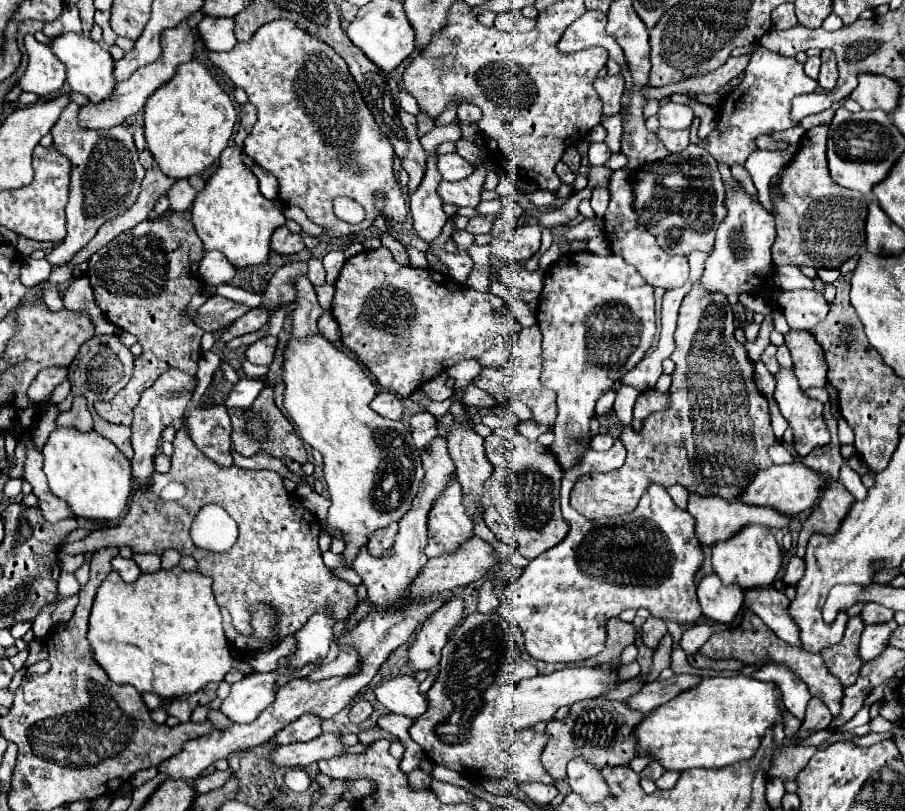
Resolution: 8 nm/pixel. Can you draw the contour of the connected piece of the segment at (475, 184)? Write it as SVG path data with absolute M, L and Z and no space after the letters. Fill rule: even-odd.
M487 161L482 168L476 168L470 178L464 178L458 182L442 180L438 186L438 194L448 204L476 208L480 204L482 186L484 186L486 174L490 169L495 169L495 167L491 161Z

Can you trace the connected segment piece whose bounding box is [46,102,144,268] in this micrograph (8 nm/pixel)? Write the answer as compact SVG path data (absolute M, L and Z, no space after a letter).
M70 102L50 130L56 150L60 150L72 162L70 200L66 206L68 234L62 244L46 254L46 260L52 268L64 266L68 260L72 260L72 256L80 252L88 240L92 240L96 230L106 220L128 210L136 202L140 194L140 184L144 180L144 168L138 162L132 134L124 126L114 126L108 130L84 130L78 126L76 120L78 110L78 104Z

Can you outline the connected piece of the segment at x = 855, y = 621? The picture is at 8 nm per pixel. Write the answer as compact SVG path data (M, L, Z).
M860 616L850 618L842 642L838 642L836 646L830 646L828 650L820 652L820 656L824 658L828 670L844 686L852 686L856 682L858 670L862 666L862 660L858 658L858 642L860 642L862 630L864 630L864 624L862 624Z

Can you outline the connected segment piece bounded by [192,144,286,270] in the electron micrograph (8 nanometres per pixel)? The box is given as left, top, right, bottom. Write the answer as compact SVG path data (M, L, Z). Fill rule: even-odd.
M230 144L222 152L216 174L206 182L206 188L196 196L192 206L192 224L206 250L220 250L236 270L266 264L272 232L286 222L284 204L268 200L258 190L258 180L246 170L242 152Z

